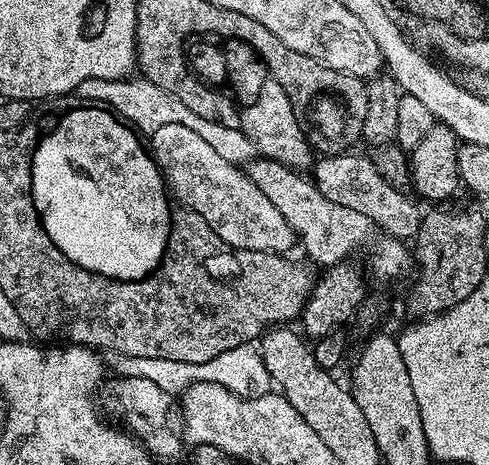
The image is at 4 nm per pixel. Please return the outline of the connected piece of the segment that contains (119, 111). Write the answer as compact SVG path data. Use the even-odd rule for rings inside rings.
M143 77L91 79L82 81L82 85L76 87L75 94L111 109L116 115L127 120L137 132L151 133L162 129L162 125L186 125L186 129L194 129L194 133L204 138L214 148L214 153L218 153L218 157L222 157L228 163L247 165L257 158L258 152L254 141L250 141L250 137L246 137L246 133L241 131L239 126L231 127L218 121L206 121L205 118L198 117L198 113L186 109L181 99L166 93L166 89L158 89L158 85L154 85L149 79Z

